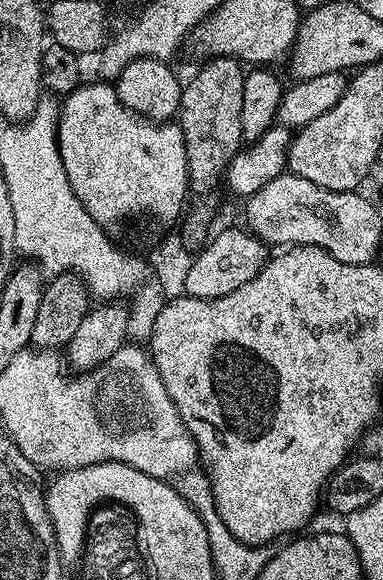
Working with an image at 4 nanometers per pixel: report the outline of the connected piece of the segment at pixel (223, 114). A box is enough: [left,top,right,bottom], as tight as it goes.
[178,57,245,197]

